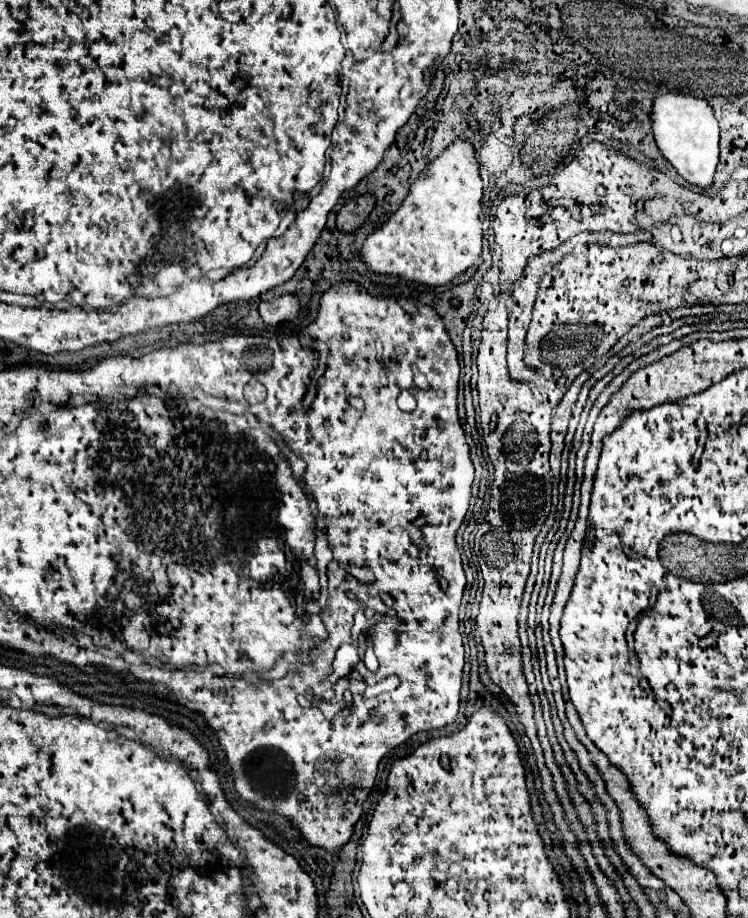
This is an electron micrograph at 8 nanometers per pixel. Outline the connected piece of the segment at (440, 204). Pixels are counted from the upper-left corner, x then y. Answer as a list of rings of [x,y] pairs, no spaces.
[[[456,141],[442,151],[410,187],[410,195],[386,223],[368,235],[360,261],[368,271],[384,277],[416,281],[424,287],[448,285],[470,269],[482,253],[482,179],[474,147]]]

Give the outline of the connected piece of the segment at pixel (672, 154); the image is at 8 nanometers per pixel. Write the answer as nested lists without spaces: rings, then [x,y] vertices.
[[[666,93],[654,99],[652,107],[654,139],[662,155],[674,165],[674,169],[690,183],[698,187],[712,187],[718,165],[718,121],[712,107],[704,99],[690,95]]]

